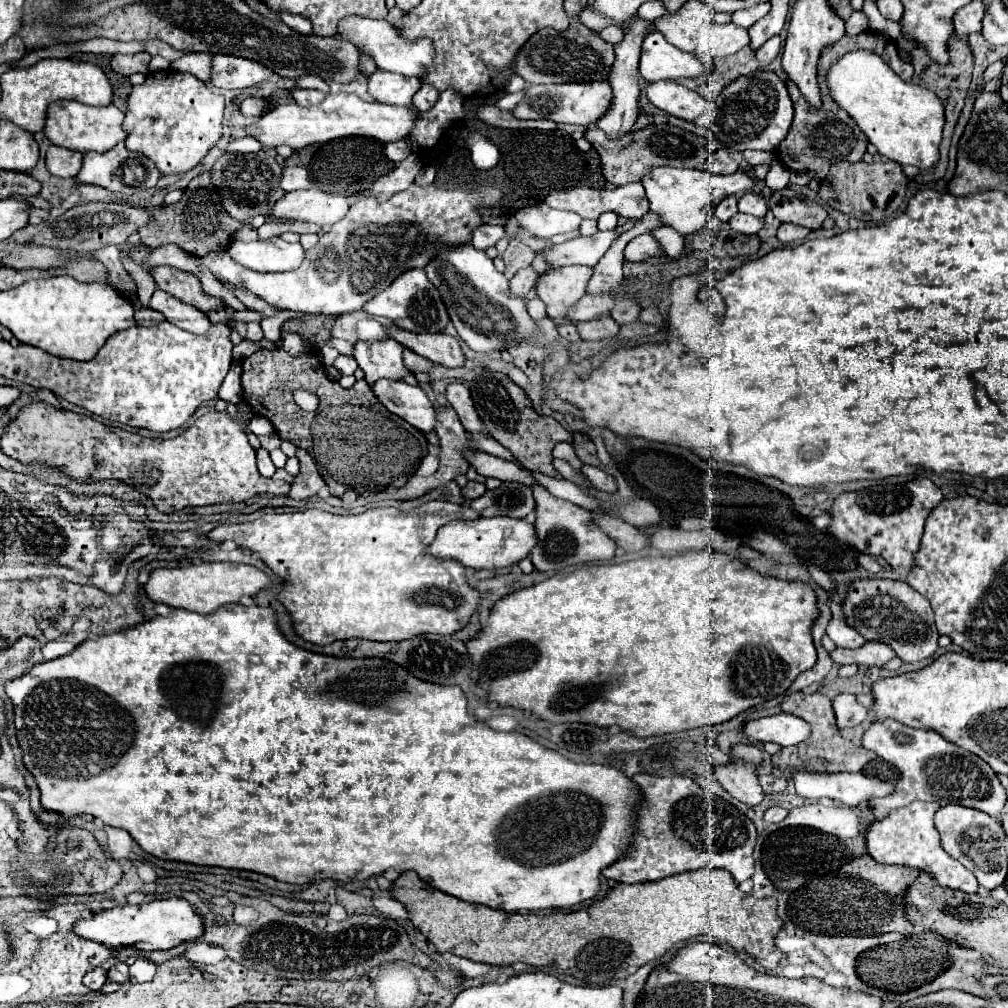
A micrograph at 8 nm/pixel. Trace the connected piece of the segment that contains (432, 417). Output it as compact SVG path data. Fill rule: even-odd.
M378 380L372 386L378 400L396 416L402 416L408 424L416 426L424 434L436 428L436 410L422 388L410 386L402 380Z

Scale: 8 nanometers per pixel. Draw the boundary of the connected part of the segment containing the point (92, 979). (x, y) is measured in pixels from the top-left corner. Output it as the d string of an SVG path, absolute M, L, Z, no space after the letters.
M102 966L90 970L90 972L84 976L84 984L86 984L90 990L96 990L96 992L104 986L106 980L108 980L108 972L106 972Z

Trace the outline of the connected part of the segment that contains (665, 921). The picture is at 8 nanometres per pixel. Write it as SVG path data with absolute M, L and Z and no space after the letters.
M720 868L682 872L682 874L674 874L674 876L670 876L670 878L662 878L662 880L658 880L658 882L618 884L618 886L614 886L614 888L606 894L604 900L594 902L592 906L582 908L582 910L576 910L576 912L570 912L570 914L556 912L556 914L528 914L528 916L522 916L522 914L508 914L508 912L494 910L494 908L480 906L480 904L470 904L470 902L464 902L464 900L460 900L460 898L456 898L456 896L450 896L450 894L446 894L446 892L440 892L440 890L436 890L436 888L432 888L432 886L426 886L426 884L420 880L420 876L418 876L416 872L404 872L404 874L400 874L400 878L394 882L394 898L400 900L400 902L406 906L406 910L410 912L412 924L428 938L428 942L432 942L432 944L436 946L438 952L452 952L452 954L462 956L462 958L468 958L468 960L472 960L472 962L486 962L486 964L496 964L496 966L510 966L510 964L516 964L516 962L524 962L524 964L530 964L530 966L538 966L538 968L540 968L540 966L552 966L552 964L554 964L554 966L560 966L562 970L570 970L574 978L578 978L578 980L582 980L582 982L588 982L590 986L608 984L608 982L616 976L618 970L624 972L626 968L640 968L640 966L644 966L644 964L648 964L648 962L652 962L652 960L662 958L668 950L672 950L672 948L678 946L680 942L688 942L688 940L692 940L692 938L696 938L696 936L704 936L704 934L706 934L706 936L712 936L712 938L718 938L718 940L722 940L722 942L726 942L726 944L730 944L734 950L744 950L744 952L748 952L748 954L754 956L754 958L760 962L760 966L764 966L766 970L776 970L776 968L780 966L780 962L786 960L786 954L780 952L780 950L776 948L776 944L774 944L776 934L784 928L784 922L782 922L782 920L778 918L778 914L776 914L778 900L776 900L774 896L770 896L770 898L756 898L756 896L752 896L752 894L740 892L736 880L732 878L732 874L726 872L726 870L720 870Z

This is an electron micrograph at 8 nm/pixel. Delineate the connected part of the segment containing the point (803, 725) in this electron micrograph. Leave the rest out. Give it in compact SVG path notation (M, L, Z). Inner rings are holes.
M780 712L770 718L758 718L744 724L750 742L776 742L780 746L796 746L810 738L810 724L794 714Z

